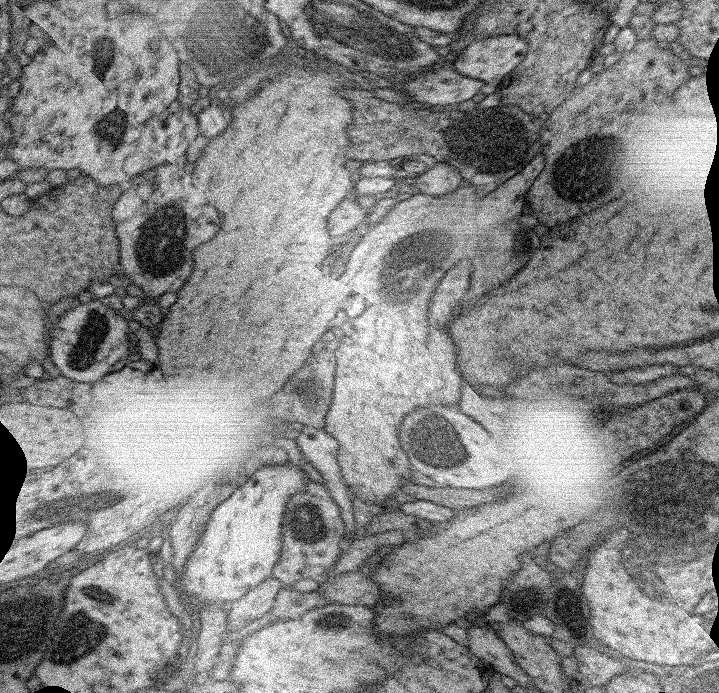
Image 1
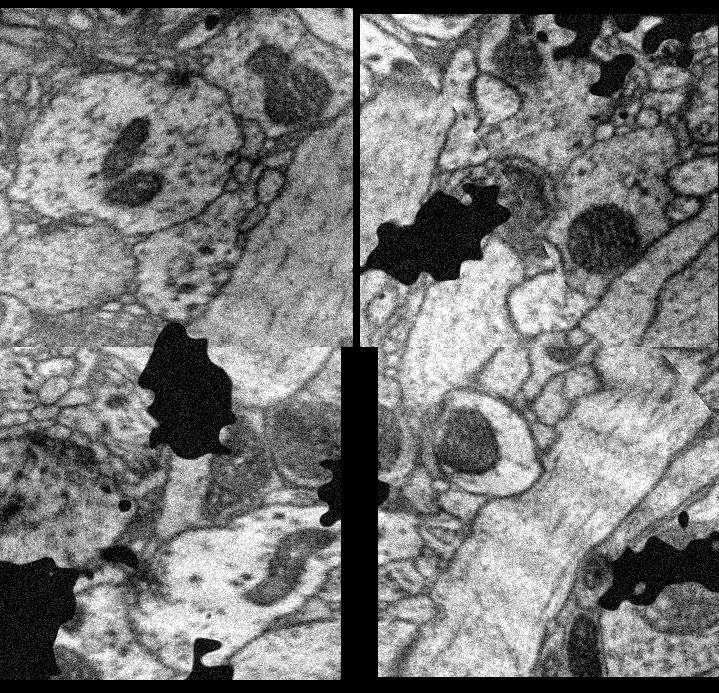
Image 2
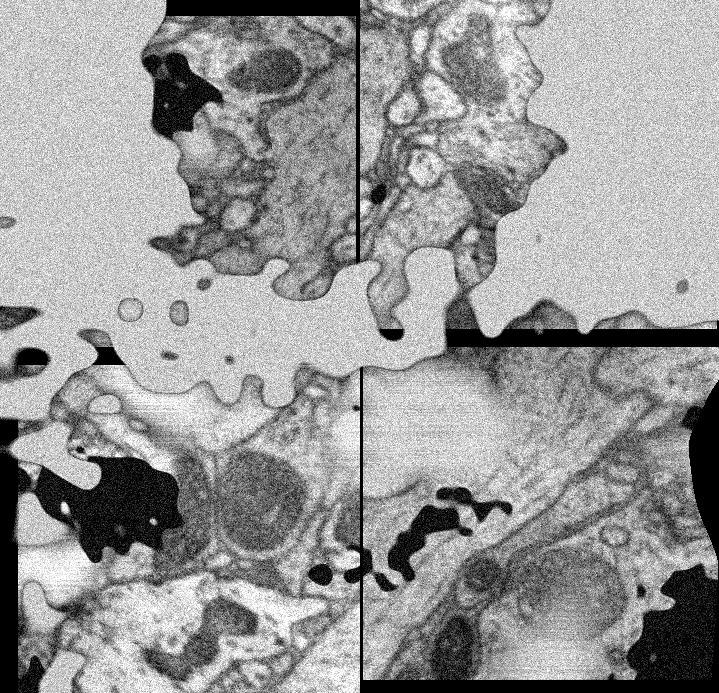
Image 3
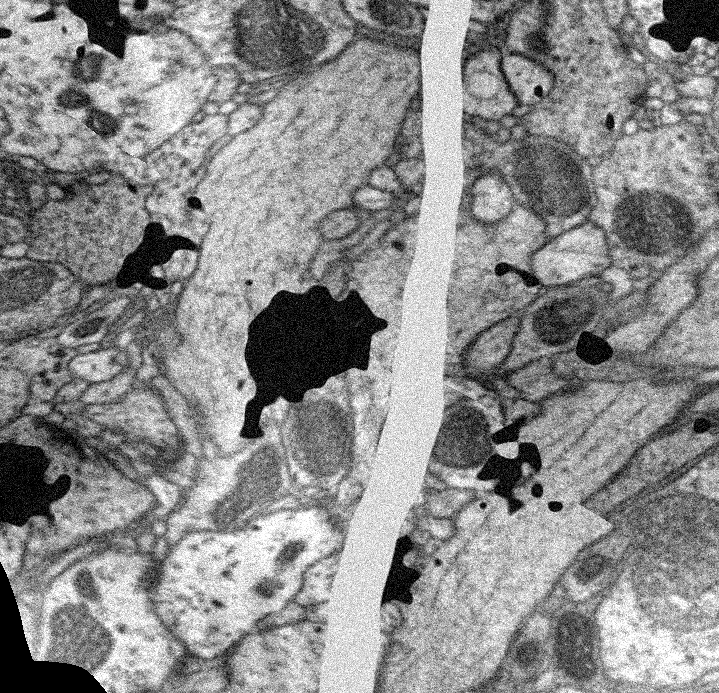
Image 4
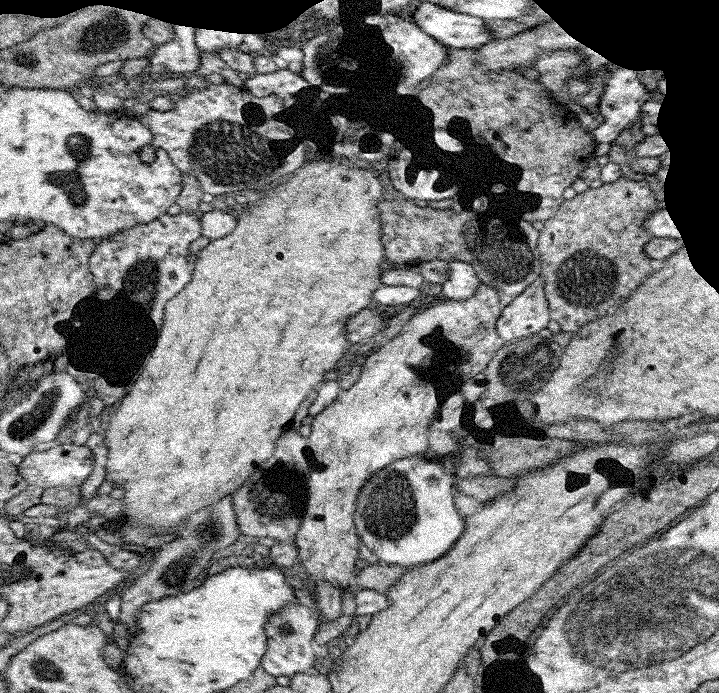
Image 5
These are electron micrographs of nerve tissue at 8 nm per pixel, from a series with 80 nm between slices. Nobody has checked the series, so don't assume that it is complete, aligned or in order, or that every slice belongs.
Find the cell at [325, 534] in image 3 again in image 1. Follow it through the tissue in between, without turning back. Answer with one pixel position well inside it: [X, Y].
[449, 450]

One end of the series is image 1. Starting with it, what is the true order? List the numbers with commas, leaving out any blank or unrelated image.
1, 5, 4, 2, 3

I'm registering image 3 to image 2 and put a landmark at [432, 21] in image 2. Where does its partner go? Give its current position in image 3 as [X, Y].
[399, 5]

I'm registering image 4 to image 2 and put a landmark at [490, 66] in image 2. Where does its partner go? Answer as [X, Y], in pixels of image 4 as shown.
[514, 50]

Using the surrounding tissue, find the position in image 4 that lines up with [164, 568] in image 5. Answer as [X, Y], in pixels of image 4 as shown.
[213, 507]

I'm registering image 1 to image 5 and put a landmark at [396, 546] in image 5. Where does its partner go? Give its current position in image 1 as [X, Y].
[438, 470]

